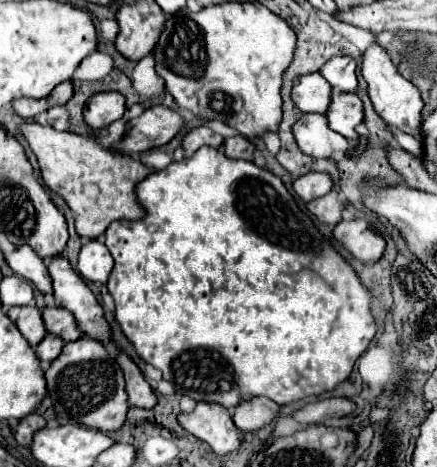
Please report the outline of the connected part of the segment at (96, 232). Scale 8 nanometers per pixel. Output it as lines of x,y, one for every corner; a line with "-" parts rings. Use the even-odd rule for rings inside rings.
25,122
19,132
37,156
45,186
59,194
75,212
75,230
81,238
97,240
113,220
141,220
145,210
135,200
135,186
153,170
123,154
103,148
91,136
59,132
51,126

